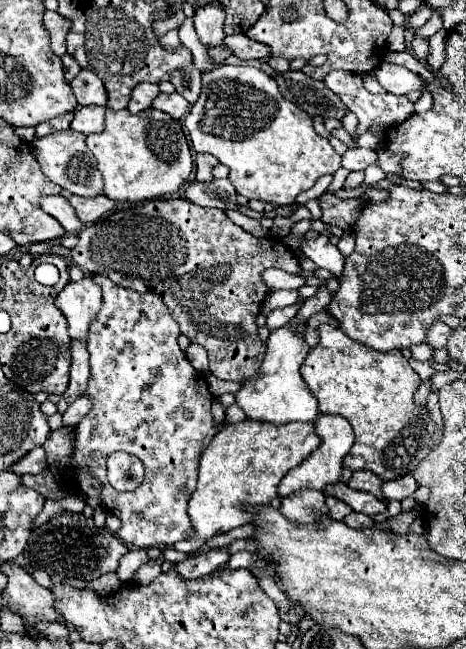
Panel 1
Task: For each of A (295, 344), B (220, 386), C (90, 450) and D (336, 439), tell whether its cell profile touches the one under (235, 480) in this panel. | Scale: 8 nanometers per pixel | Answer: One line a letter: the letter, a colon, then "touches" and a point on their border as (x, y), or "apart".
A: touches (281, 423)
B: apart
C: touches (195, 489)
D: touches (302, 460)

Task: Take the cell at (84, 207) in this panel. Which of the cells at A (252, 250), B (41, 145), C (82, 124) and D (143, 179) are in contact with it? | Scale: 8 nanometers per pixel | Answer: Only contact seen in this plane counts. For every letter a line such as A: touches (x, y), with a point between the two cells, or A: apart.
A: touches (99, 220)
B: touches (87, 196)
C: apart
D: touches (109, 198)

